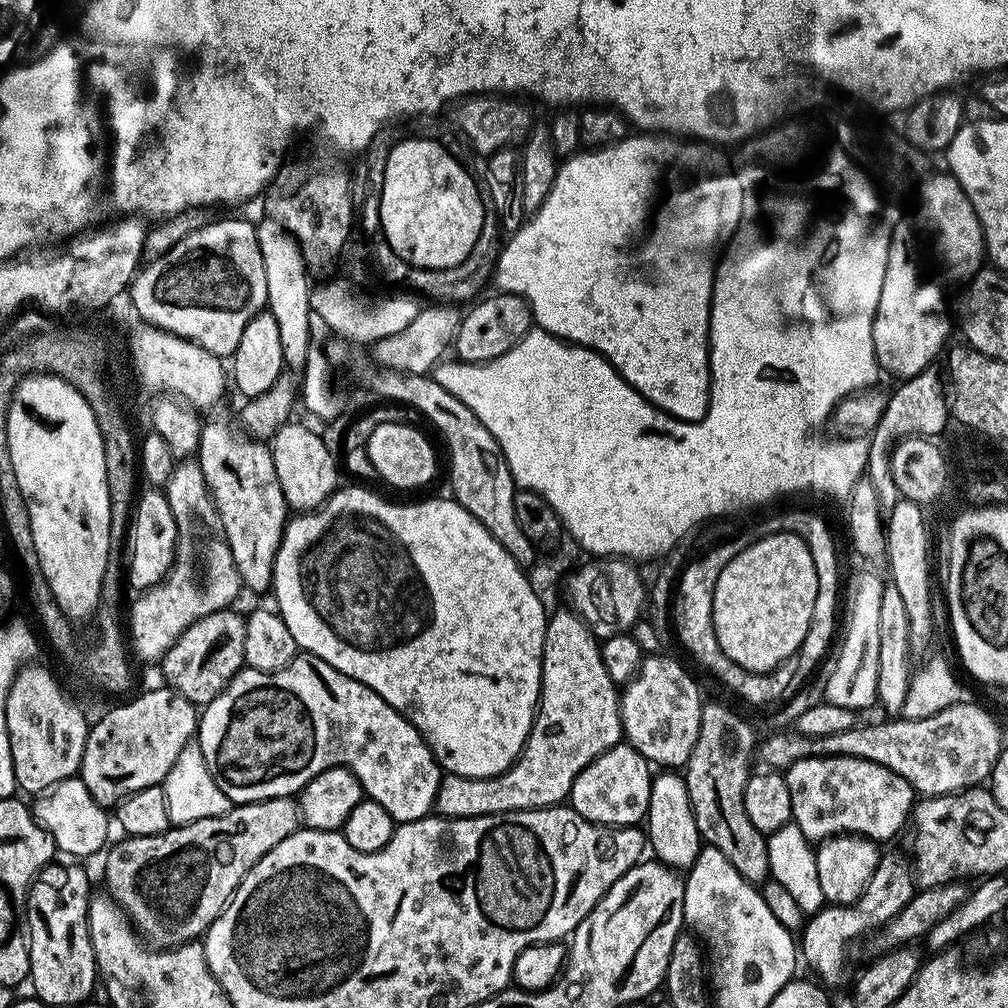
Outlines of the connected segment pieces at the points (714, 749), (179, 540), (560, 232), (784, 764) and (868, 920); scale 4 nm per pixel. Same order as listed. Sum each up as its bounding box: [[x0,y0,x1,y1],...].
[[682,703,770,886],[126,458,242,662],[494,134,726,422],[758,702,1002,797],[802,851,918,985]]

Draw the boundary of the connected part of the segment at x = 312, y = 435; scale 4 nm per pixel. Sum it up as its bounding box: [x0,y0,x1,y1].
[270,422,338,514]

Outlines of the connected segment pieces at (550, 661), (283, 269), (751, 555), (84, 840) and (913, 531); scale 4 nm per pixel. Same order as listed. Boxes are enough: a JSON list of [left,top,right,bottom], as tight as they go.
[[435,611,621,820],[256,220,314,370],[712,530,818,672],[30,774,109,856],[885,498,934,648]]

